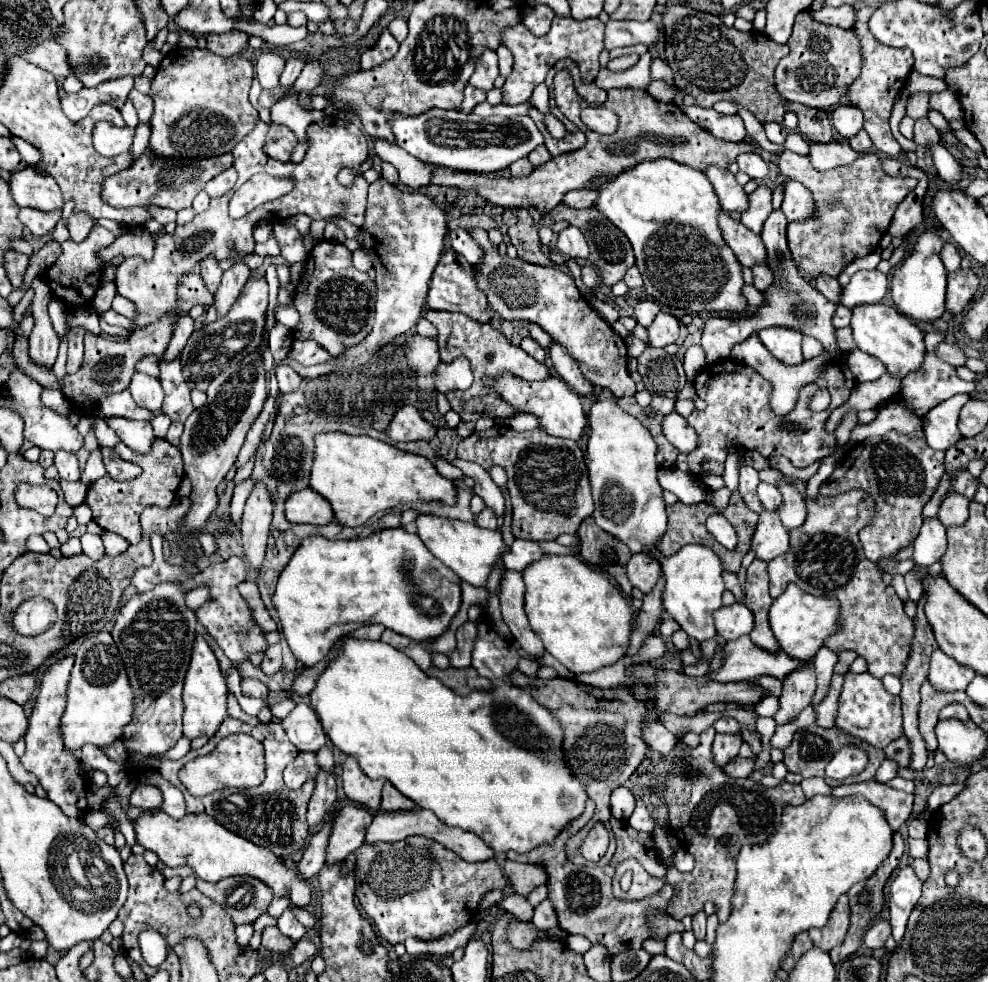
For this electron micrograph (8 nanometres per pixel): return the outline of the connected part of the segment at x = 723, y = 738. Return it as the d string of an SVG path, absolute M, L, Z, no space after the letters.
M716 734L714 738L714 746L712 746L712 754L716 764L724 766L728 760L732 760L742 744L742 734Z

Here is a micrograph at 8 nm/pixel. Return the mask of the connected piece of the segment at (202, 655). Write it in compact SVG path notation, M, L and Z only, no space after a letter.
M198 634L194 650L192 650L192 660L186 672L186 680L184 680L184 738L194 740L198 736L208 736L212 738L220 724L228 718L228 710L226 710L226 684L218 666L218 660L214 656L214 652L210 650L210 646L206 644L206 640Z

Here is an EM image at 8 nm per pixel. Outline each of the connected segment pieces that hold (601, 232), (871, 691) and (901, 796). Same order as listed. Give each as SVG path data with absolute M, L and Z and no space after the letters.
M558 204L550 212L550 216L552 216L552 220L566 220L572 226L578 226L582 230L582 234L586 236L586 240L590 244L590 262L598 270L600 278L604 278L606 286L614 286L618 280L624 278L626 270L636 264L636 256L632 252L630 240L616 226L612 226L610 220L604 220L604 216L600 216L600 212L596 212L596 208L570 210L570 208L564 208L564 204Z
M848 672L840 702L838 702L838 716L836 726L848 732L850 736L856 736L864 742L870 742L876 748L886 748L892 740L896 740L902 734L902 712L900 712L900 698L890 696L880 678L874 678L870 672L854 674Z
M876 780L872 782L858 782L858 784L840 784L832 788L832 796L864 796L868 802L878 806L892 830L898 830L912 812L912 794L906 794L902 790L894 790L886 784L880 784Z

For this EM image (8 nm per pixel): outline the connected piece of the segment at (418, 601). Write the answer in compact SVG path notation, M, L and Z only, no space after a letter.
M386 528L352 540L308 536L282 570L272 604L294 658L304 666L314 666L326 658L332 644L364 624L384 624L388 630L414 640L438 638L460 608L460 578L424 546L418 534L410 534L404 528Z

